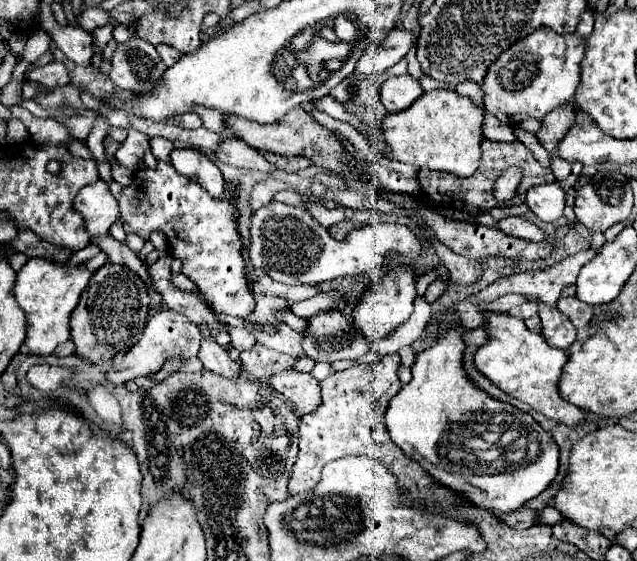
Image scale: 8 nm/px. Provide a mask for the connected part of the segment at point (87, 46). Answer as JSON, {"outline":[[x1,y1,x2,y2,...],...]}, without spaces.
{"outline":[[42,3,40,5,40,25,42,29,52,37,54,45,74,63,78,65,92,65,92,57,94,57,94,51,92,51,92,35,88,31,84,31,82,27,62,27,56,23,54,19,54,13,50,9,50,5]]}

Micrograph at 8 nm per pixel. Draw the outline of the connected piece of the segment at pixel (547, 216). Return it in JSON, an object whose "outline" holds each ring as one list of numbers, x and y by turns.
{"outline":[[554,181,544,187,532,187,526,199,530,211,544,223,556,221,562,217,566,207,566,191]]}

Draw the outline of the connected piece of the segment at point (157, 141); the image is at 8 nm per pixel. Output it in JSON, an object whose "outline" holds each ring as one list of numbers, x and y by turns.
{"outline":[[154,137,150,139,150,147,152,147,152,153,156,159,162,159,162,161,170,161,170,153,174,149,172,141,164,139,164,137]]}

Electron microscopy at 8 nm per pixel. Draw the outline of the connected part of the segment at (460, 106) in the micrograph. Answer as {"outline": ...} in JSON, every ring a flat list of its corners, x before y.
{"outline":[[436,89,422,93,408,109,394,115,384,115,384,119,374,125,372,135,384,137,384,159,408,163,416,169,428,167,460,177,470,177,478,169,480,141,484,139,482,121,484,111,468,97,462,97,452,89]]}

